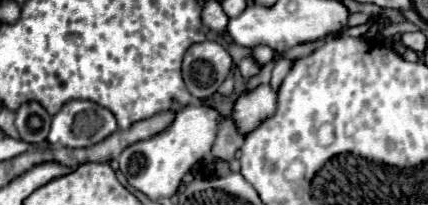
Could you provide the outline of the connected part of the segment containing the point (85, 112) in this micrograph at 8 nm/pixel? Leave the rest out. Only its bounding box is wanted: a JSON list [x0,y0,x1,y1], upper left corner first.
[47,100,117,148]

